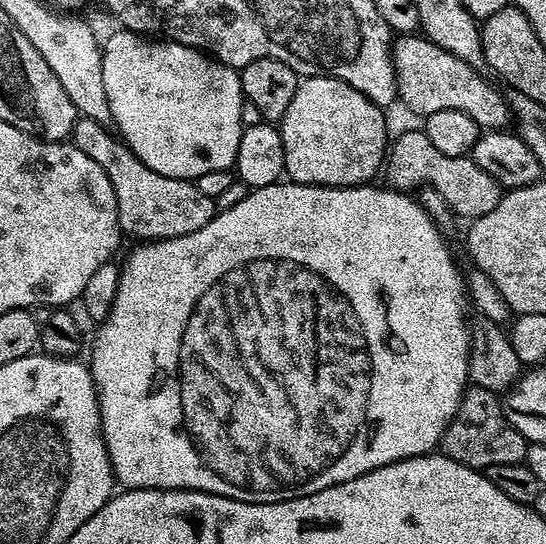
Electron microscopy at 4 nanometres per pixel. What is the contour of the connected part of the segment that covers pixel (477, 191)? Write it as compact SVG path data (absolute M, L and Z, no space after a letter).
M422 128L406 130L395 142L393 139L389 143L384 178L393 189L403 192L414 192L417 186L431 186L465 220L473 220L484 216L484 212L492 212L492 208L500 204L504 193L504 187L492 180L484 168L477 166L473 157L444 156L444 152L438 151L432 140L428 140Z

